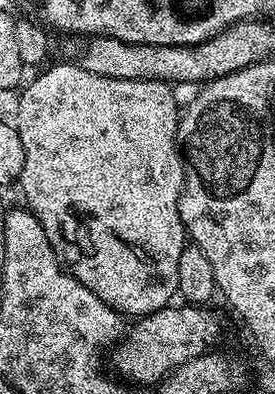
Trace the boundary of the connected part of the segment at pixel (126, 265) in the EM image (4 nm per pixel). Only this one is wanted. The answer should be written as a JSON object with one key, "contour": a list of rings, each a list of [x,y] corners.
{"contour":[[[77,63],[52,65],[43,68],[39,72],[43,72],[39,77],[32,78],[30,86],[28,81],[21,90],[22,98],[18,101],[16,128],[24,147],[24,167],[20,186],[22,185],[22,193],[26,196],[25,204],[30,212],[36,215],[40,227],[44,227],[44,235],[48,235],[48,243],[52,243],[54,253],[66,272],[71,273],[80,283],[84,283],[84,287],[88,287],[92,295],[104,299],[104,303],[108,303],[108,307],[112,307],[116,312],[127,318],[134,317],[133,319],[148,317],[157,309],[167,308],[175,300],[173,297],[178,293],[180,251],[184,251],[188,243],[186,229],[182,225],[178,210],[178,200],[186,178],[186,167],[178,147],[180,107],[173,98],[171,86],[164,81],[104,79],[104,75],[92,75],[92,71],[84,71]]]}

